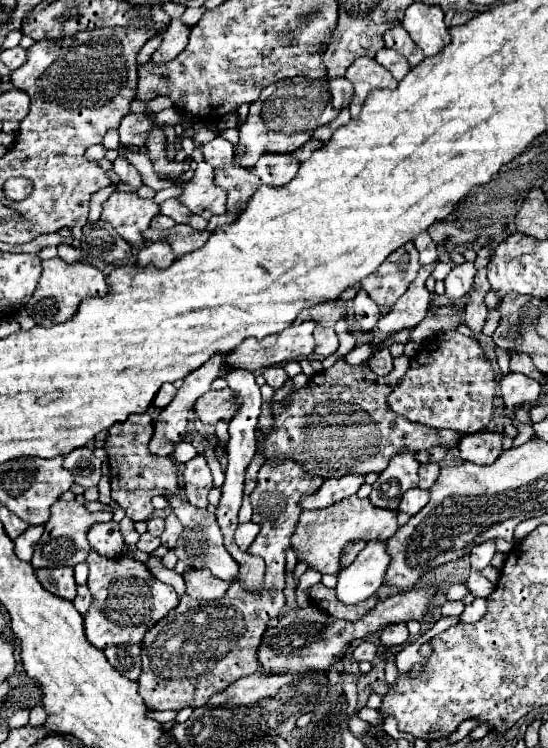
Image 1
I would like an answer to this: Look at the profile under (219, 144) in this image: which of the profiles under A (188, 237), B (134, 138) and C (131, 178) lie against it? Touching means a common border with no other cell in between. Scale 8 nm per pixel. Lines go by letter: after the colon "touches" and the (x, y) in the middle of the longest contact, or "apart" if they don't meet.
A: apart
B: apart
C: apart

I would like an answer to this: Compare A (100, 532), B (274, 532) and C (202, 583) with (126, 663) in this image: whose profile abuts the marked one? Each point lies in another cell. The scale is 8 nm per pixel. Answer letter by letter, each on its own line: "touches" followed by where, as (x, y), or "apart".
A: apart
B: touches (141, 662)
C: apart

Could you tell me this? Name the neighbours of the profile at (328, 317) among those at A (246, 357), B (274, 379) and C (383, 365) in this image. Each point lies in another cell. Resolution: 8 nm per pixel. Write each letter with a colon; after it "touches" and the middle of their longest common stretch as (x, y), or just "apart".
A: touches (307, 319)
B: apart
C: apart

